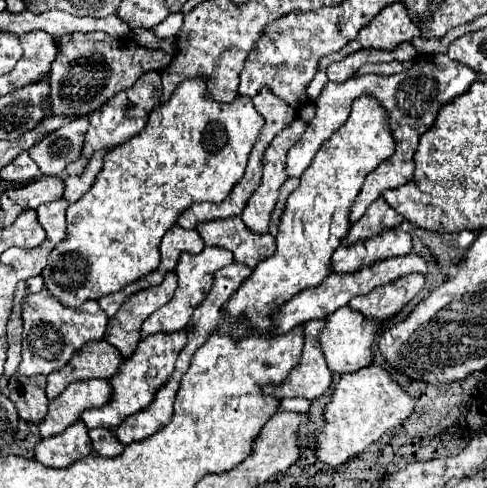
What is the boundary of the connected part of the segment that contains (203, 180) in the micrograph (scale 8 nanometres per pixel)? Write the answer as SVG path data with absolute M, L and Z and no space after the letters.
M198 77L178 85L172 97L150 113L146 127L136 137L106 153L104 165L90 191L68 207L68 235L50 253L48 265L42 271L46 289L66 307L76 309L88 299L110 295L154 271L160 263L162 235L176 225L178 215L196 201L224 201L236 181L242 179L248 155L262 125L264 117L254 109L250 97L238 95L230 105L222 105L206 97L206 81L198 81Z

